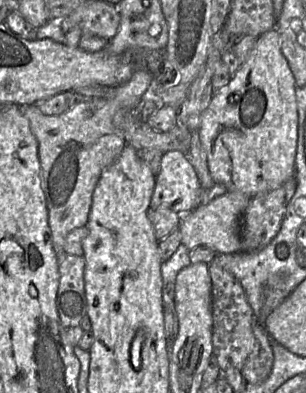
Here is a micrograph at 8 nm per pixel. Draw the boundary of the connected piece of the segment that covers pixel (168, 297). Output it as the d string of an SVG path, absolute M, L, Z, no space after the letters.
M180 244L173 255L161 264L163 309L169 309L173 314L174 338L178 334L179 326L174 301L176 277L183 268L188 267L190 264L189 250L183 244Z

